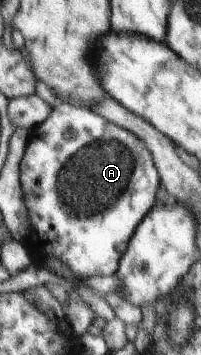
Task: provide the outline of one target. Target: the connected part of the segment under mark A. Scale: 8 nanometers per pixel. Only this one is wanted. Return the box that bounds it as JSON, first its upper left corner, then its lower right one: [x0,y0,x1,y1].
[18,101,160,275]

